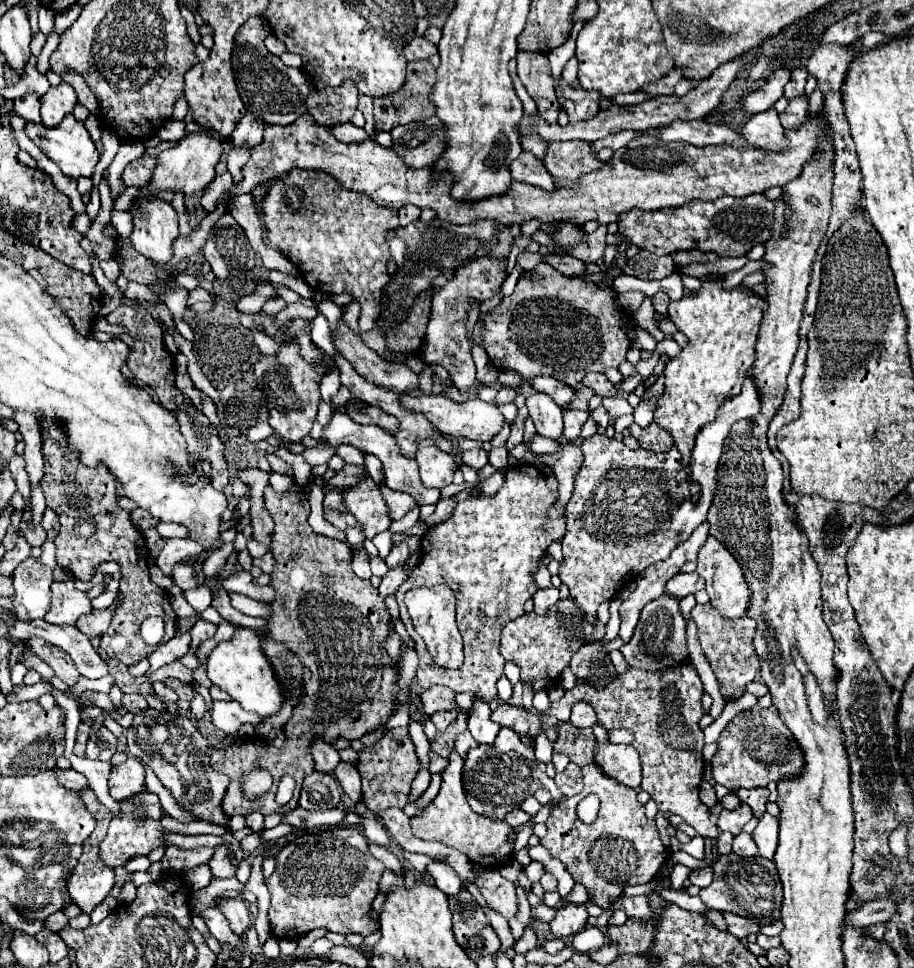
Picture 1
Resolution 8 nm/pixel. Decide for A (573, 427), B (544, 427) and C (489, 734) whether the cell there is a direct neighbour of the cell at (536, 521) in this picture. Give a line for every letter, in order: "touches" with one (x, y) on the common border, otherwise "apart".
A: apart
B: apart
C: touches (483, 700)

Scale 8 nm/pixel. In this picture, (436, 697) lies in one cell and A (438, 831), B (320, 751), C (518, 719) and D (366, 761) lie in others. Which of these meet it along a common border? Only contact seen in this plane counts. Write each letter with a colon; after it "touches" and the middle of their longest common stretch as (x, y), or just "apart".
A: apart
B: apart
C: apart
D: apart

